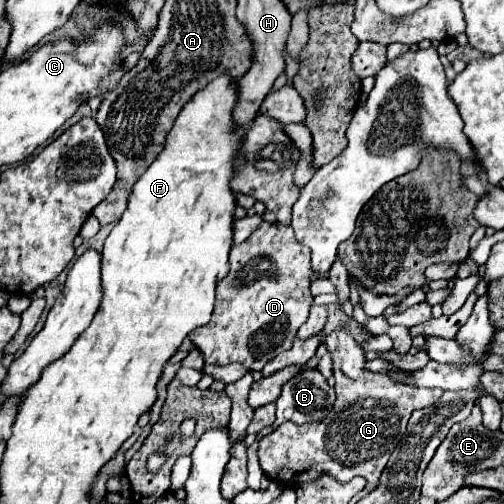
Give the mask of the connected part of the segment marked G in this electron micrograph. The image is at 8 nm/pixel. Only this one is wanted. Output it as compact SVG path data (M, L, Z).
M345 327L325 335L323 343L333 357L337 401L327 419L321 423L295 425L287 421L271 433L263 435L259 439L261 469L273 481L279 481L285 487L313 481L321 475L321 471L331 473L341 483L361 475L369 481L369 485L377 485L391 451L405 433L411 411L435 405L443 391L397 383L385 373L367 371L363 349L355 343L353 337L347 335Z

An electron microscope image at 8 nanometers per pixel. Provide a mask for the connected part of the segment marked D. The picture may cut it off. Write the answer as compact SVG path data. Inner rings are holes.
M265 221L243 245L231 247L229 263L229 275L217 285L211 321L191 331L189 339L209 365L241 363L261 371L265 363L291 347L297 329L309 317L311 253L295 239L291 227Z

